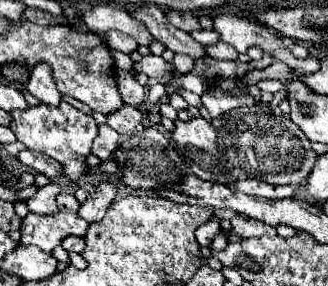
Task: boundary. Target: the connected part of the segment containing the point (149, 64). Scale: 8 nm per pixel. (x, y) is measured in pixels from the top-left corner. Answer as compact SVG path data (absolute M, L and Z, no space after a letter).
M144 56L140 62L134 64L136 72L144 72L152 80L164 80L164 74L172 74L176 68L170 62L164 62L162 56Z

